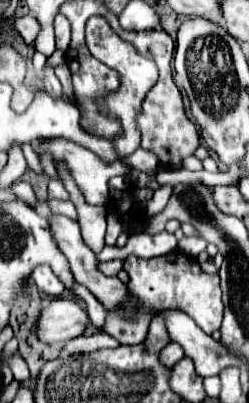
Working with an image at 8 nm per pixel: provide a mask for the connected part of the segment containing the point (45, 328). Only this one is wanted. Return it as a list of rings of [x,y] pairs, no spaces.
[[[51,299],[47,307],[41,309],[35,321],[35,335],[39,341],[53,345],[65,343],[83,335],[87,323],[87,313],[75,299]]]

